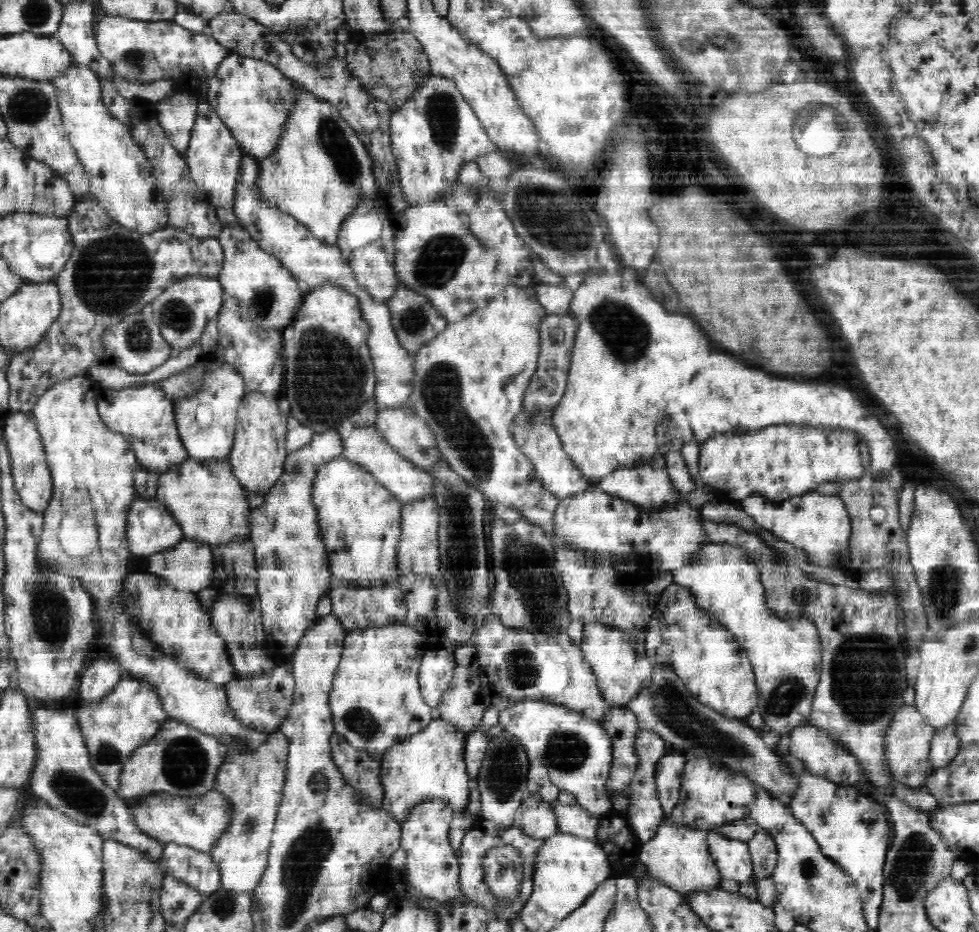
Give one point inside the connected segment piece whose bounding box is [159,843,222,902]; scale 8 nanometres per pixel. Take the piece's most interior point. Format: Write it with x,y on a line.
199,870

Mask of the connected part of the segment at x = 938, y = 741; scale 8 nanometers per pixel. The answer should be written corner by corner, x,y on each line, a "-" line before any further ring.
951,725
937,729
930,742
927,761
929,770
933,773
938,768
944,768
954,758
959,751
959,742

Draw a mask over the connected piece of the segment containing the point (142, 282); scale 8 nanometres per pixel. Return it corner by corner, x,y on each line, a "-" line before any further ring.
94,200
76,202
67,220
73,249
56,276
60,287
61,309
45,333
33,345
19,351
6,370
10,381
9,405
13,411
32,410
40,393
52,383
100,366
106,356
104,336
108,330
118,326
127,316
150,305
169,284
184,275
218,277
224,262
224,249
218,238
196,238
174,227
138,236
138,232
110,218
106,209

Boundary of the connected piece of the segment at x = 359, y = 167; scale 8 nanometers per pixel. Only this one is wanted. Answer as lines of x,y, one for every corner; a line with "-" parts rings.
288,78
290,83
289,107
281,124
281,131
275,147
267,154
257,157
253,186
262,204
272,205
282,214
295,218
316,238
334,245
341,220
359,201
359,196
368,193
376,197
375,178
371,170
368,153
361,145
352,127
342,118
336,106
328,100
307,90
300,81

